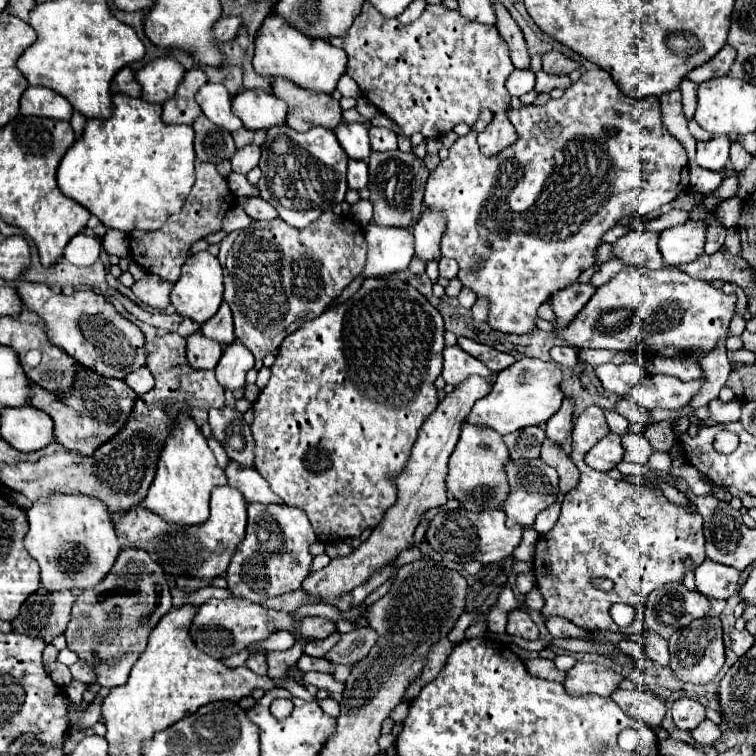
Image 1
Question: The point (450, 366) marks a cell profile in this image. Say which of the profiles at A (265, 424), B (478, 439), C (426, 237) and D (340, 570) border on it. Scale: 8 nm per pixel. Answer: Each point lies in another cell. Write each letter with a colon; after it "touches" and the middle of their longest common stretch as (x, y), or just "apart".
A: touches (442, 359)
B: apart
C: apart
D: touches (472, 375)

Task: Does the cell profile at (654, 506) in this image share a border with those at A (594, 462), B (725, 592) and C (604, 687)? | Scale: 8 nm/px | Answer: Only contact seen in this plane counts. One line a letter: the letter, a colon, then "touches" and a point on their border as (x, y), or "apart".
A: touches (591, 448)
B: touches (700, 563)
C: apart

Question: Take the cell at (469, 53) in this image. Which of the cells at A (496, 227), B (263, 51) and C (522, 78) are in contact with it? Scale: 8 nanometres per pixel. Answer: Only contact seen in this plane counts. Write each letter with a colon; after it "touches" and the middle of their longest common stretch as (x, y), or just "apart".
A: touches (504, 149)
B: touches (343, 51)
C: touches (505, 82)

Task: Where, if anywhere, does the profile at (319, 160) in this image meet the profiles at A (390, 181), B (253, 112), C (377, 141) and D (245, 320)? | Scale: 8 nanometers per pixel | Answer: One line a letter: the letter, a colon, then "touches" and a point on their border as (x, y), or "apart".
A: apart
B: touches (275, 125)
C: apart
D: touches (306, 225)

